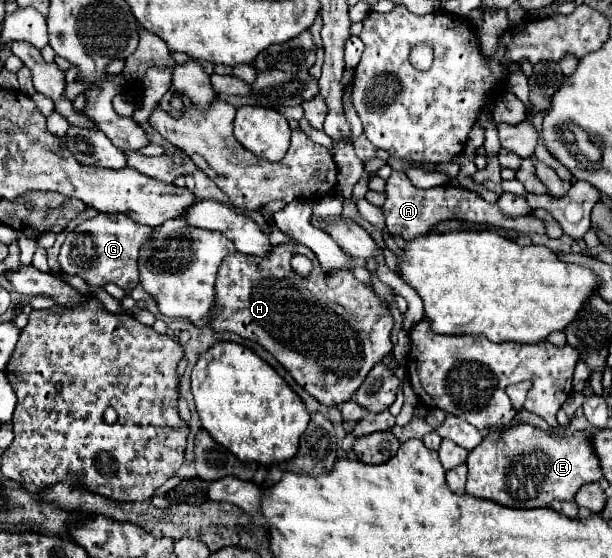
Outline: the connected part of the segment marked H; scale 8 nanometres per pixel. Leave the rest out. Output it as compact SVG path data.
M295 242L277 244L277 246L273 246L271 252L267 252L265 256L251 256L251 254L243 254L243 252L235 252L235 254L231 254L231 256L227 256L227 258L221 262L219 272L217 272L215 304L213 304L211 314L209 314L209 316L211 316L209 328L215 330L215 332L235 332L235 334L239 334L241 338L247 338L247 340L253 340L253 342L261 344L261 346L263 346L265 350L269 350L269 352L277 358L277 362L295 378L295 382L297 382L301 388L305 388L313 398L317 398L317 400L319 400L321 404L325 404L325 406L339 406L339 404L351 400L351 396L353 396L355 390L363 384L363 380L367 378L367 374L371 372L371 368L373 368L375 364L383 362L383 358L385 358L387 354L391 354L391 350L393 350L393 342L391 342L391 320L385 322L385 326L377 326L377 324L375 324L375 326L371 326L369 330L363 330L363 326L359 324L359 316L353 314L353 312L349 312L345 306L335 304L335 302L319 302L319 300L315 300L315 298L311 296L311 292L307 290L307 278L301 278L301 276L295 274L291 268L287 268L289 256L291 256L293 252L301 252L301 254L305 254L305 256L309 256L309 258L313 260L313 264L315 264L315 260L317 260L317 256L315 256L311 250L307 250L307 246L295 244Z

